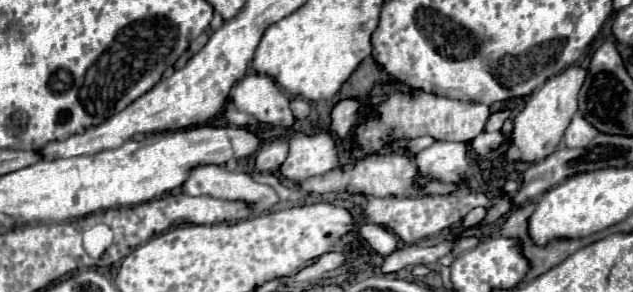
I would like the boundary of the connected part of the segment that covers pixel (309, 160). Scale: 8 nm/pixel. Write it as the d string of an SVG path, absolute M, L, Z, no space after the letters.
M328 132L316 136L290 138L290 152L280 166L280 174L290 182L302 182L310 176L324 174L338 164L336 142Z

